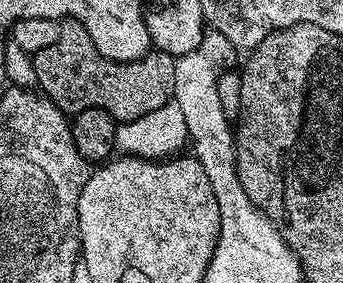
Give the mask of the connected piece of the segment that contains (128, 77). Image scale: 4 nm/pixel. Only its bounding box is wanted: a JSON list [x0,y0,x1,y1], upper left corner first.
[33,21,176,123]

